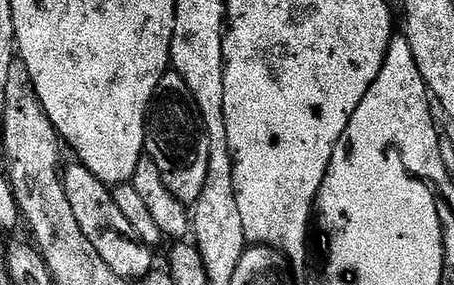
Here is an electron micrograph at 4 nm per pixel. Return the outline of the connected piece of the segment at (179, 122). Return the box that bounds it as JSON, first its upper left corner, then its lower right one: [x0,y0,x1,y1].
[143,98,208,204]

